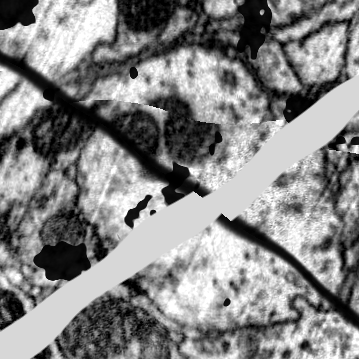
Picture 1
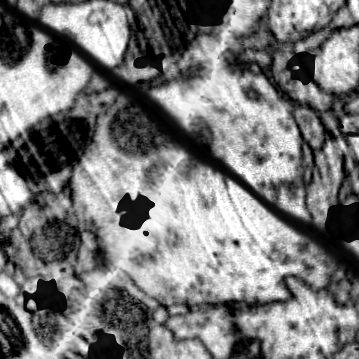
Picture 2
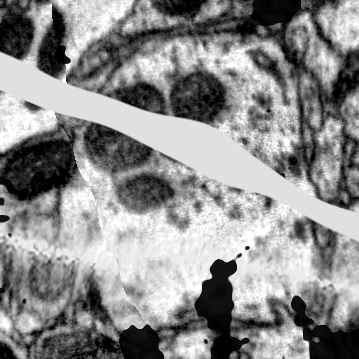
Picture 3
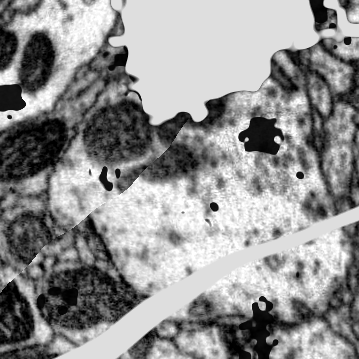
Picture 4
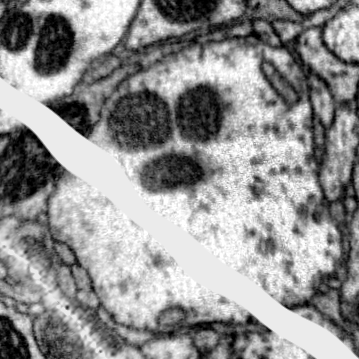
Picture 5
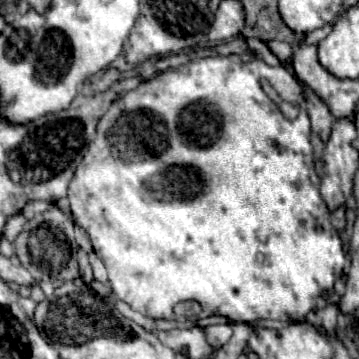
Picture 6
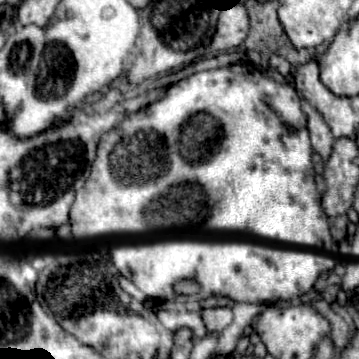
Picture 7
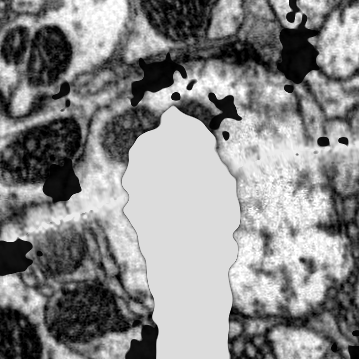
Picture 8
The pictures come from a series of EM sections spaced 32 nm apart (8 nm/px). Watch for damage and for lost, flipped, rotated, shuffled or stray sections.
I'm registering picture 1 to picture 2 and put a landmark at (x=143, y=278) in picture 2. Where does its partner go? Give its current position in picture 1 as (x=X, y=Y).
(x=162, y=299)

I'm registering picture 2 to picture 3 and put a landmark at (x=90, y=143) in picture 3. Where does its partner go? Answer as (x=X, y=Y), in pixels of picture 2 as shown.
(x=117, y=130)

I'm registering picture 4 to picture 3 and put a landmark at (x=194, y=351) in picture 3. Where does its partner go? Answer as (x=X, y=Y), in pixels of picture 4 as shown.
(x=209, y=349)

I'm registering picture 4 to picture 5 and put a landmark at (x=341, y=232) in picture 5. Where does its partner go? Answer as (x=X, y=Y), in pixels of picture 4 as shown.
(x=354, y=238)

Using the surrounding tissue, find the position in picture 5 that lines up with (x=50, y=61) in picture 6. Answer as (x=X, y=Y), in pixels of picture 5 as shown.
(x=52, y=47)

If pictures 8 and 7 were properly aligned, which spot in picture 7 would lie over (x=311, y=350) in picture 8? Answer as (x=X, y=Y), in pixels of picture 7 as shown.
(x=302, y=331)

